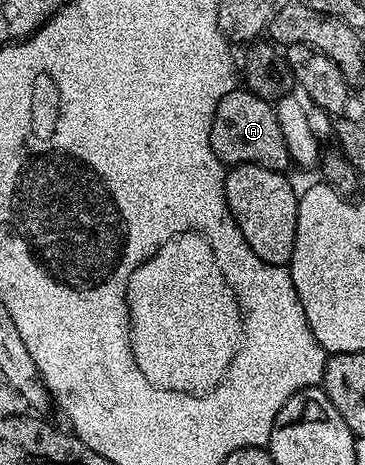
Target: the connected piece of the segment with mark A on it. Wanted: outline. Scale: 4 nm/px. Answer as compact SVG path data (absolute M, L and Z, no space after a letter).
M243 86L232 87L231 91L224 92L221 102L215 105L211 119L211 145L213 154L217 154L225 166L256 164L274 172L286 173L287 167L291 168L293 164L273 104Z

